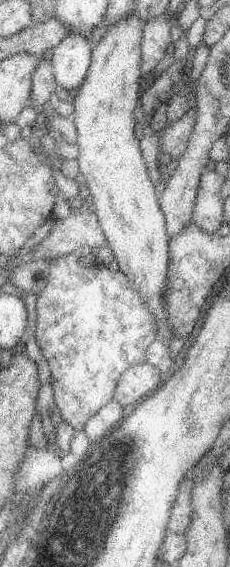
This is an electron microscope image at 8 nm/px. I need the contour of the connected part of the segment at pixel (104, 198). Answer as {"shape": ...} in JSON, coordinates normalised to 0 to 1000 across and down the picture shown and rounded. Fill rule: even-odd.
{"shape":[[[561,28],[500,46],[483,46],[457,63],[430,71],[422,81],[404,81],[396,92],[396,113],[378,120],[370,141],[335,155],[335,169],[309,180],[317,183],[317,222],[326,222],[326,250],[343,261],[335,272],[335,289],[343,289],[343,307],[370,317],[361,328],[361,346],[378,346],[378,363],[413,374],[422,392],[448,406],[457,416],[457,434],[483,437],[500,462],[526,476],[526,483],[552,487],[552,497],[578,497],[578,504],[604,511],[622,529],[648,536],[665,547],[674,568],[683,568],[683,589],[674,596],[735,596],[735,571],[717,568],[709,554],[709,519],[717,519],[717,490],[726,490],[726,466],[735,466],[735,413],[726,413],[726,395],[717,381],[691,363],[691,328],[665,321],[657,310],[639,310],[630,282],[613,279],[604,265],[604,247],[587,243],[578,222],[596,219],[578,208],[578,194],[604,176],[604,109],[613,109],[613,88],[604,88],[604,71],[622,60],[630,39],[604,28]]]}

